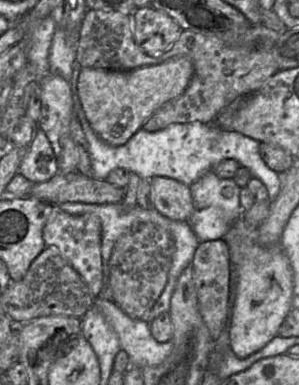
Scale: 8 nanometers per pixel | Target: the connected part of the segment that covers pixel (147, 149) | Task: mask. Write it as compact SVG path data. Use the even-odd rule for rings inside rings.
M77 66L73 71L73 76L70 81L70 87L73 96L73 102L75 106L75 113L82 125L83 132L88 142L89 152L92 165L92 177L104 180L110 174L110 172L116 168L127 168L132 173L136 173L142 178L151 179L156 176L164 176L176 179L186 185L191 185L202 175L208 171L213 171L214 167L225 159L234 159L238 161L240 166L246 167L251 172L252 177L256 177L262 181L266 186L270 200L275 199L281 190L282 174L270 169L260 155L260 142L245 136L239 132L226 131L220 128L217 124L209 124L202 122L190 122L190 123L173 123L169 126L149 132L143 128L139 129L127 143L120 146L112 146L102 140L91 128L89 122L86 119L85 113L81 106L80 100L77 95L77 81L80 74L80 68Z

